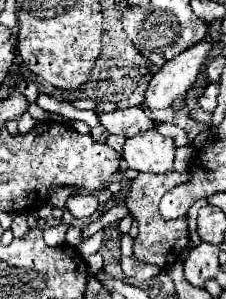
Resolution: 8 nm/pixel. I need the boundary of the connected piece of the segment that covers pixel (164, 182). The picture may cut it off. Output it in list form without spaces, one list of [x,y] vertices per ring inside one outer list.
[[[168,171],[164,175],[156,175],[156,173],[138,173],[136,179],[132,179],[130,183],[130,193],[126,197],[126,207],[128,211],[136,217],[138,221],[138,237],[134,239],[134,257],[140,263],[150,263],[156,265],[160,269],[166,269],[168,263],[178,261],[180,251],[186,247],[188,241],[188,223],[184,217],[174,219],[174,221],[166,221],[160,211],[158,211],[158,203],[162,199],[162,195],[172,189],[174,185],[186,183],[190,181],[190,171],[178,173],[178,171]]]

